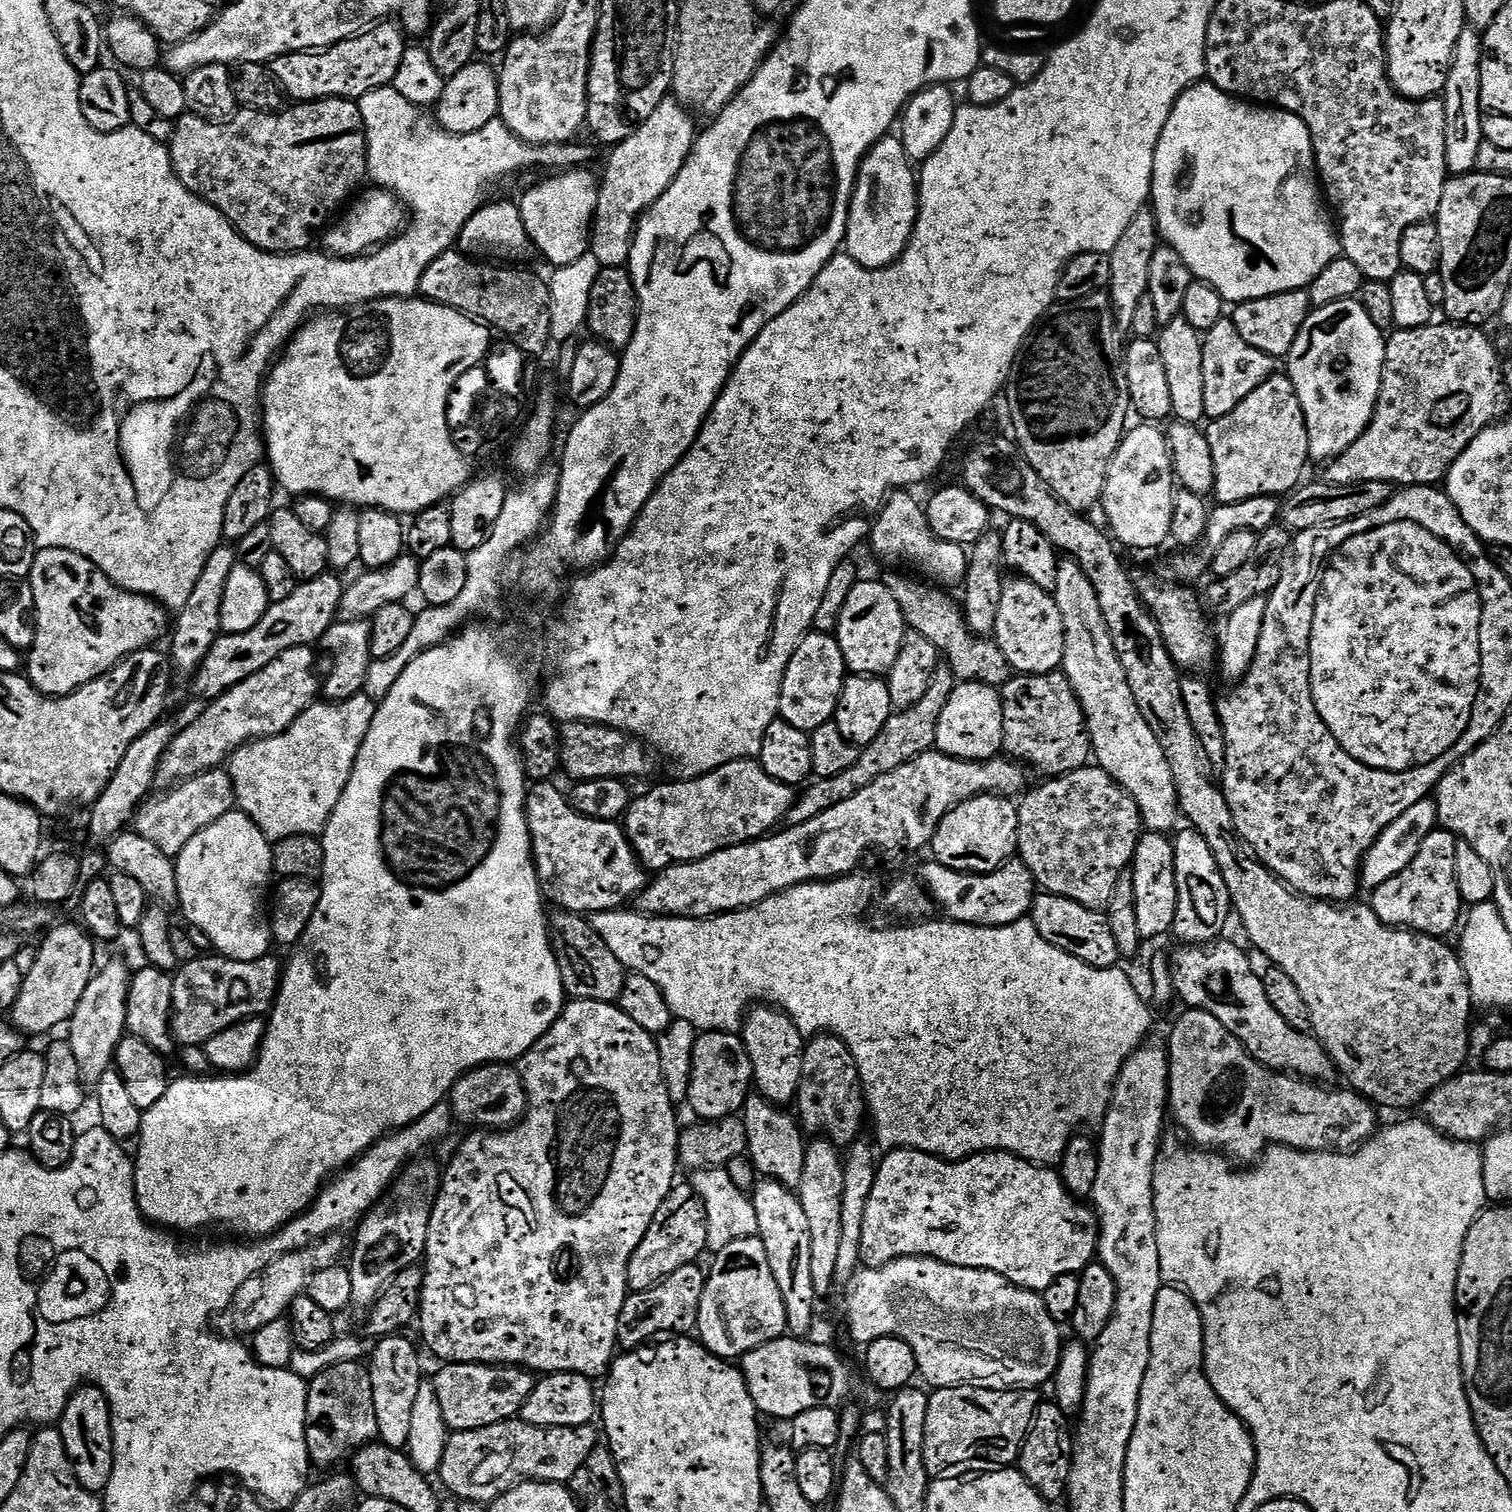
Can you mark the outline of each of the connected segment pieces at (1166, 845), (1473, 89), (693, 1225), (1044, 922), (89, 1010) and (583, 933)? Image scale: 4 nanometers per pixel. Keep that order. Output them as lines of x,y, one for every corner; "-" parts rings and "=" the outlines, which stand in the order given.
1145,831
1140,837
1130,865
1134,878
1134,914
1138,917
1138,934
1145,941
1169,935
1178,910
1178,882
1174,866
1175,843
1165,833
=
1465,28
1455,46
1442,93
1446,110
1446,160
1451,175
1464,175
1477,165
1479,146
1484,141
1481,126
1481,58
1483,39
1477,29
=
680,1182
672,1189
672,1193
658,1206
658,1214
654,1214
654,1222
650,1222
650,1230
646,1230
646,1238
638,1242
628,1267
628,1287
632,1292
645,1292
656,1284
661,1284
666,1277
674,1274
674,1270
682,1270
682,1266
697,1263
700,1255
708,1248
708,1215
704,1209
702,1198
696,1193
691,1183
=
1040,894
1032,901
1030,919
1034,922
1038,934
1046,938
1046,942
1066,950
1071,956
1090,966
1114,968
1121,959
1118,944
1114,942
1114,930
1110,930
1110,922
1103,911
1087,908
1070,898
=
112,960
102,968
93,975
91,982
86,986
86,994
82,994
82,1002
78,1002
66,1028
68,1045
74,1050
74,1058
78,1058
80,1073
88,1086
96,1085
105,1070
113,1067
116,1048
124,1039
128,1027
130,968
120,960
=
563,910
553,911
548,920
548,935
552,941
552,953
562,974
565,993
574,1000
593,1000
611,1004
619,1001
624,989
626,969
620,959
602,942
602,938
583,915

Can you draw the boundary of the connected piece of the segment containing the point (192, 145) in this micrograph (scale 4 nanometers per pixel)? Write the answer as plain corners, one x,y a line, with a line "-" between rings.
329,96
327,100
296,102
291,106
293,108
289,108
288,106
277,112
265,112
254,108
241,107
235,116
223,122
203,120
201,116
185,114
181,116
179,120
175,121
172,129
170,151
172,153
172,169
176,171
177,178
179,178
195,196
200,197
200,199
206,201
207,204
213,204
214,207
239,230
242,236
247,238
255,248
260,248
264,252
291,254
293,252
309,251
309,249
313,247
312,239
315,238
316,231
318,231
318,236
321,229
341,211
345,201
361,187
359,184
362,182
365,183
368,174
368,143
366,142
364,123
362,122
362,114
360,113
360,106
357,101
341,100
338,96

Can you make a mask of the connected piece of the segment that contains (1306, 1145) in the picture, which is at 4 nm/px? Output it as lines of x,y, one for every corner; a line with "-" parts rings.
1188,1008
1177,1018
1176,1029
1166,1040
1166,1048
1170,1053
1171,1119
1173,1116
1177,1126
1196,1143
1193,1145
1201,1149
1220,1150
1223,1144
1232,1144
1237,1165
1255,1164
1269,1146
1294,1148
1298,1152
1344,1154
1377,1131
1377,1109
1359,1092
1331,1092
1328,1089
1331,1087
1265,1068
1245,1050
1238,1038
1234,1038
1234,1034
1230,1034
1230,1030
1226,1030
1226,1026
1222,1026
1222,1022
1218,1022
1218,1018
1197,1008

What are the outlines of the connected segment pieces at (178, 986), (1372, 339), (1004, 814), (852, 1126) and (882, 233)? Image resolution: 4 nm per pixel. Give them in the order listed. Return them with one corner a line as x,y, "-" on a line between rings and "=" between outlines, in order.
204,954
197,955
196,959
190,960
179,965
178,971
172,976
172,1038
173,1041
181,1049
199,1049
207,1040
214,1038
214,1034
218,1034
222,1030
226,1030
230,1026
234,1026
243,1020
251,1020
253,1018
260,1018
271,1009
272,1005
276,1002
276,993
280,991
280,978
282,975
282,964
275,960
272,954
263,956
261,960
254,962
238,962
231,960
219,954
211,954
212,956
204,956
=
1359,299
1334,302
1330,306
1309,311
1302,330
1298,330
1298,338
1294,338
1294,346
1288,351
1286,375
1292,379
1298,402
1302,406
1308,431
1308,454
1313,461
1335,460
1350,446
1354,446
1354,442
1362,438
1366,426
1370,426
1380,397
1387,345
1385,333
1374,326
1370,314
1366,314
=
989,794
975,796
950,810
946,818
936,827
936,833
932,835
930,851
933,852
935,863
949,868
955,872
993,872
1001,868
1009,860
1017,855
1020,843
1020,814
1017,805
1007,796
=
821,1034
813,1036
804,1046
804,1065
802,1066
802,1079
798,1093
798,1120
805,1133
819,1134
837,1146
851,1146
861,1135
860,1127
866,1124
866,1101
864,1090
860,1087
860,1075
854,1062
854,1054
846,1046
844,1040
839,1040
834,1034
=
889,134
870,149
856,171
856,186
852,189
852,204
848,207
846,252
860,264
861,269
885,268
893,264
906,250
916,225
918,207
918,176
913,161
909,160
899,135

